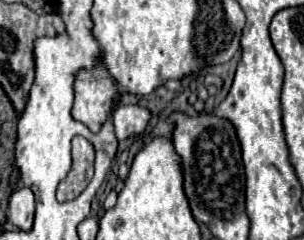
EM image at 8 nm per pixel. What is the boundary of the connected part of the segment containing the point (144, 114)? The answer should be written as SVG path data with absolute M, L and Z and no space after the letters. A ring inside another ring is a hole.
M119 105L113 113L113 127L115 135L119 141L131 137L131 135L141 135L151 121L153 111L149 107L141 105Z

